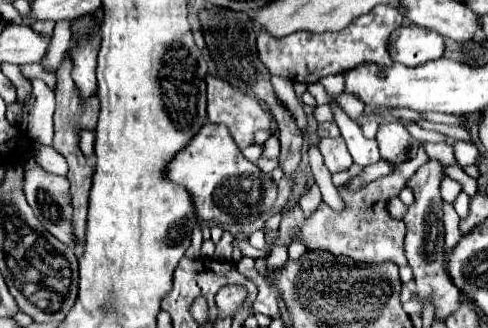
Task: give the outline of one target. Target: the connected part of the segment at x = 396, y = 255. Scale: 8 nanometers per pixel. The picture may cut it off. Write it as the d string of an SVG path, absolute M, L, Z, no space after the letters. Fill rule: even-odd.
M420 147L418 155L412 161L402 163L400 167L396 167L394 173L372 181L370 185L366 185L360 191L346 191L346 189L338 187L342 199L346 201L346 209L342 213L336 213L328 205L322 203L316 209L316 213L310 219L306 219L302 215L302 209L294 207L290 213L284 215L284 219L280 223L280 239L276 243L290 243L292 239L300 239L300 241L306 241L308 249L324 249L334 255L346 255L346 257L350 257L354 261L362 261L362 263L394 261L398 267L406 265L406 257L404 257L406 227L404 227L404 221L392 219L388 215L386 203L390 197L398 195L404 189L410 175L414 175L416 169L420 165L424 165L424 161L428 161L428 155L426 155L424 147ZM292 231L296 231L296 235L292 235Z

